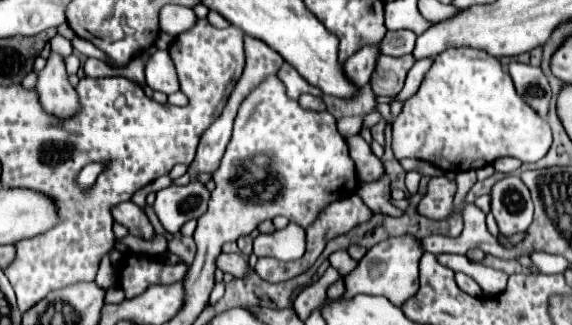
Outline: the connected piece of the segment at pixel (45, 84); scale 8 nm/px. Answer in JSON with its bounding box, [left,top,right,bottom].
[34,54,80,120]

